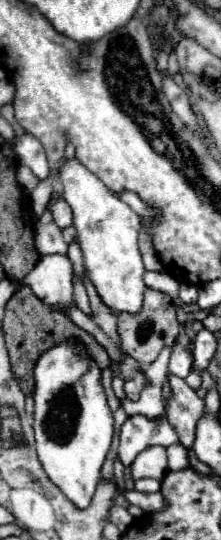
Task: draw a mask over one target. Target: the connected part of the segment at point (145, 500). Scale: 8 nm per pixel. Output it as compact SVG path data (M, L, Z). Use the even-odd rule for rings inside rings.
M124 491L124 497L130 501L130 505L140 507L144 513L156 513L156 511L164 511L164 507L168 507L168 503L164 503L164 495L160 493L138 493L138 491Z

